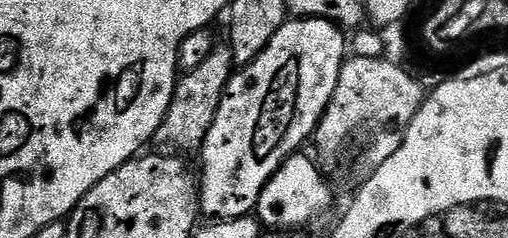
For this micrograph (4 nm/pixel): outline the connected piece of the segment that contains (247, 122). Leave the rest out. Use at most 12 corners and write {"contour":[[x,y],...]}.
{"contour":[[289,19],[234,72],[199,150],[204,216],[250,216],[347,60]]}

